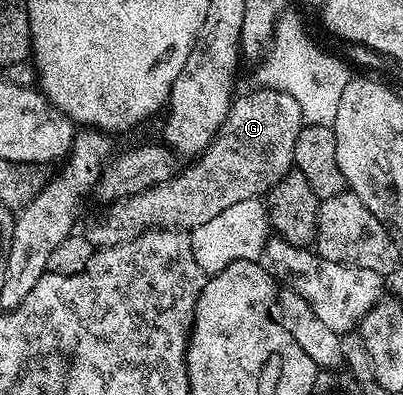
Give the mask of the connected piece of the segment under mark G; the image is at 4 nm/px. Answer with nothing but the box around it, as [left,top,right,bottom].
[84,86,304,249]

